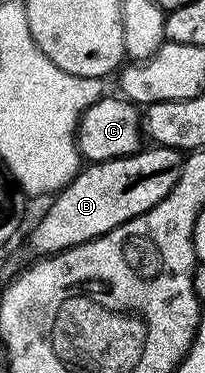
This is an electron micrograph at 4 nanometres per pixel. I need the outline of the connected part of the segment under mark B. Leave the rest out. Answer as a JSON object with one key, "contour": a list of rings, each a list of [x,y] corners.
{"contour":[[[146,147],[127,157],[95,161],[79,168],[78,174],[58,190],[51,200],[55,201],[35,223],[30,233],[31,251],[38,257],[53,257],[144,215],[176,187],[183,160],[177,149]]]}

